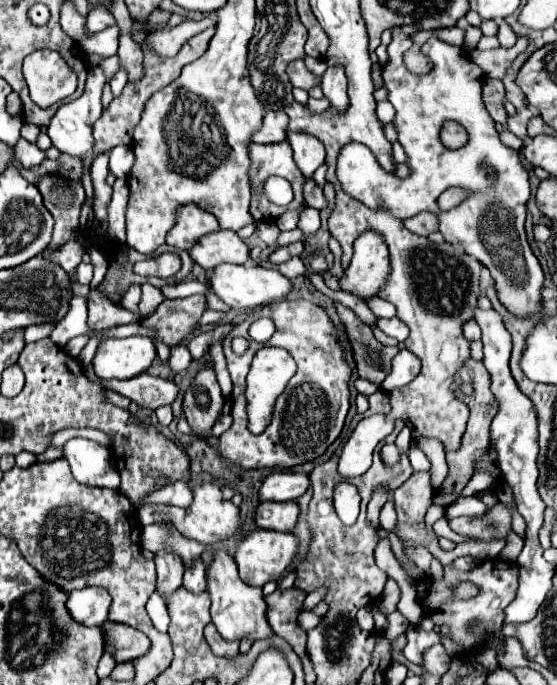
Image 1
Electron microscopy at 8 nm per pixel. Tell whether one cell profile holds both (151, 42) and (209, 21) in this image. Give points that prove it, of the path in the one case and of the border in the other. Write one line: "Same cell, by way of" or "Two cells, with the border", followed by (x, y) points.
Same cell, by way of (179, 37)

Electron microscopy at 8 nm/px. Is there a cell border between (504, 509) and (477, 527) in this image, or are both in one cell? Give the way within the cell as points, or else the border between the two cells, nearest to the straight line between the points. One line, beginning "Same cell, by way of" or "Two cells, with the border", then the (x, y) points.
Same cell, by way of (490, 518)

